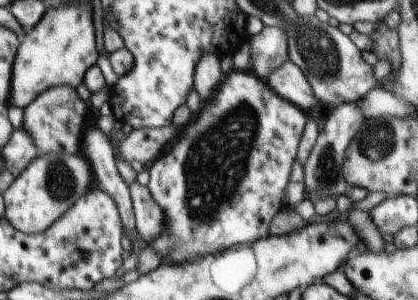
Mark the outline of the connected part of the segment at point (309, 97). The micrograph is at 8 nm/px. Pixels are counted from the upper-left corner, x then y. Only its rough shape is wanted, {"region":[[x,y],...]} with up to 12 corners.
{"region":[[292,61],[269,73],[268,86],[303,111],[319,104]]}

